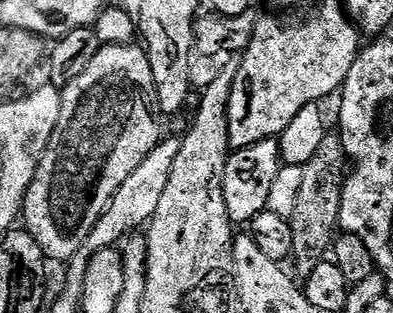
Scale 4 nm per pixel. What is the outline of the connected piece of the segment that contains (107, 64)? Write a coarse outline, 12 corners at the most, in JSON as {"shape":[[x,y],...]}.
{"shape":[[143,46],[60,93],[22,208],[69,261],[162,141]]}

